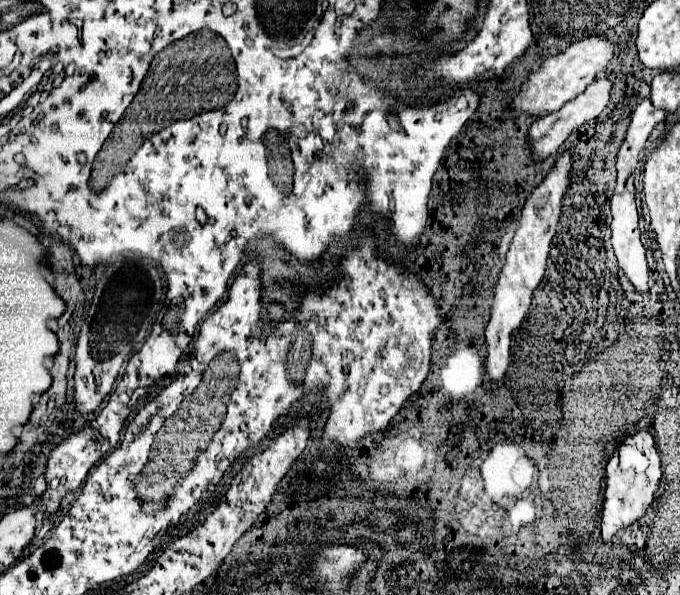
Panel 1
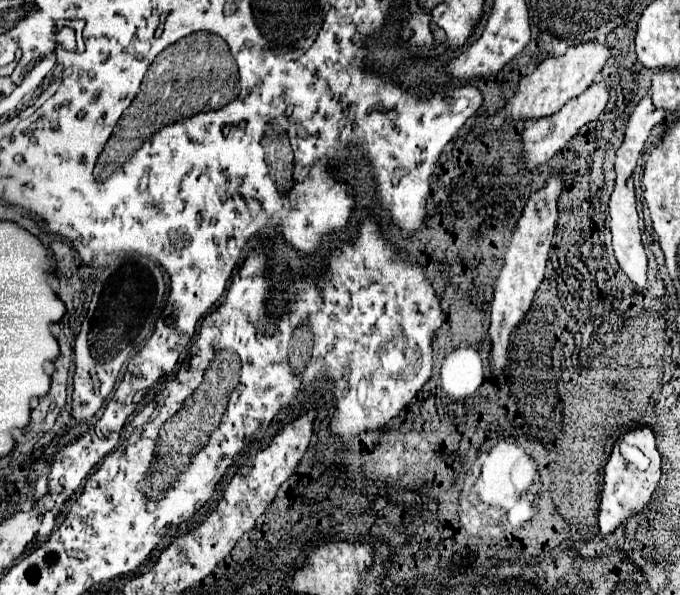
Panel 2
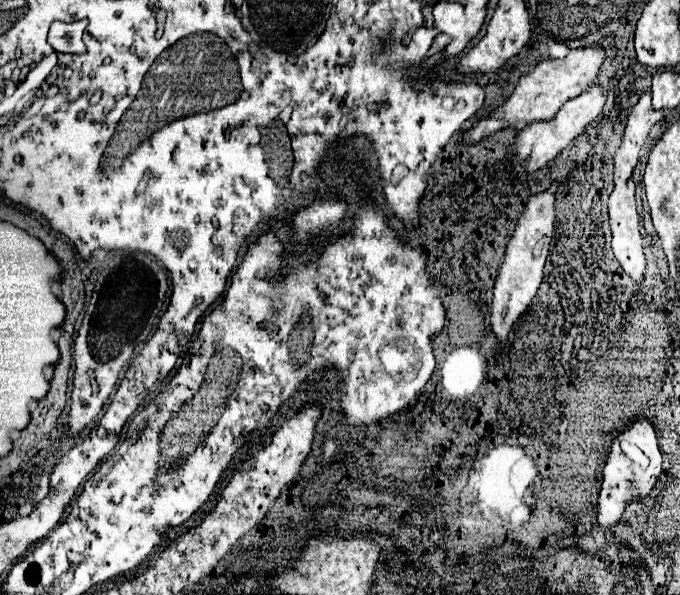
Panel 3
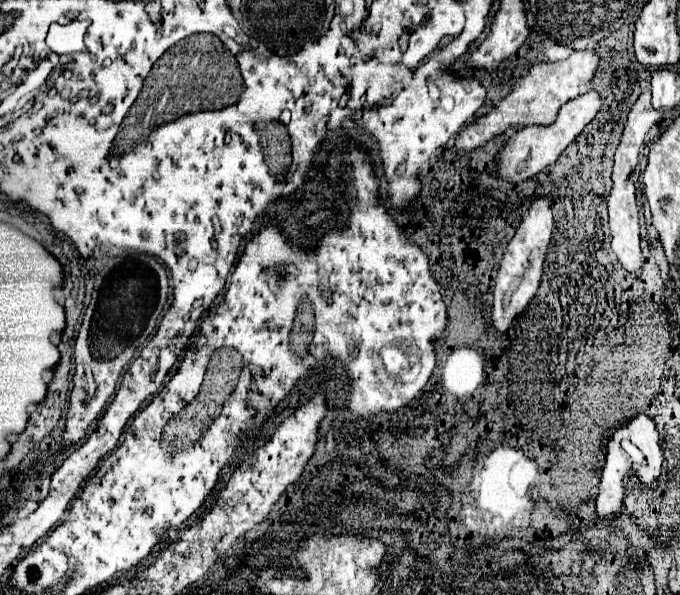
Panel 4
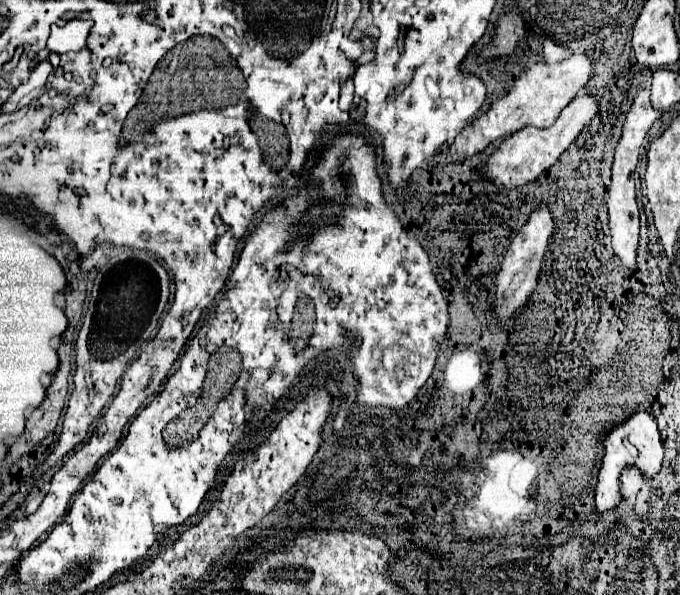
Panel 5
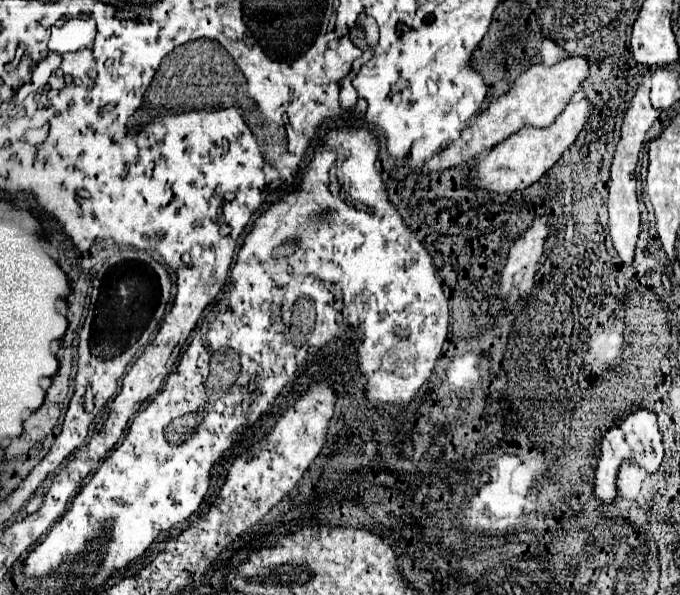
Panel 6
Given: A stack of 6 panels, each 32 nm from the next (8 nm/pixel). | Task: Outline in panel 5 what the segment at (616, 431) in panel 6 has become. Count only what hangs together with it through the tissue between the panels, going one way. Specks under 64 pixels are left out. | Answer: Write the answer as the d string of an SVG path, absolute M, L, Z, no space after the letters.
M636 412L624 424L612 428L612 432L604 440L604 458L598 470L598 484L596 484L596 508L606 512L616 508L620 502L620 472L624 466L640 468L646 478L654 478L660 472L660 464L664 458L664 448L660 440L660 432L656 428L656 418L650 412Z

